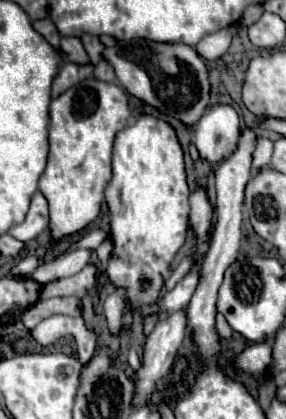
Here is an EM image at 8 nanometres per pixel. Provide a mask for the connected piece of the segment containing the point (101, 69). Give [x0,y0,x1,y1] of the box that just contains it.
[95,59,117,83]

